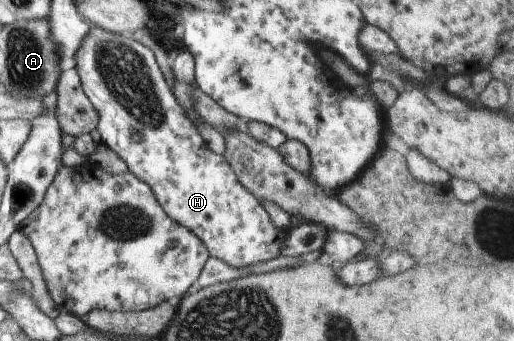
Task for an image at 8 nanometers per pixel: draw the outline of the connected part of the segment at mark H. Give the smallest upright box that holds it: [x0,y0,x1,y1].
[74,26,284,270]

